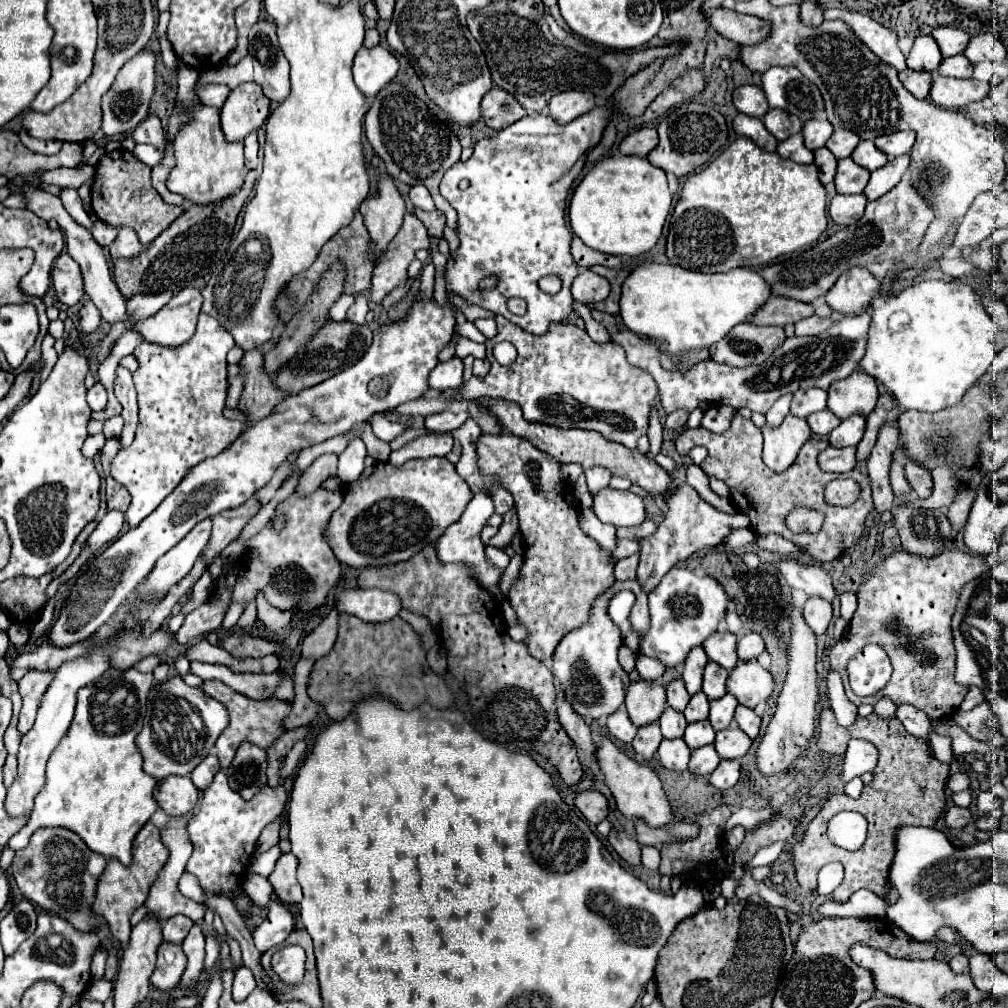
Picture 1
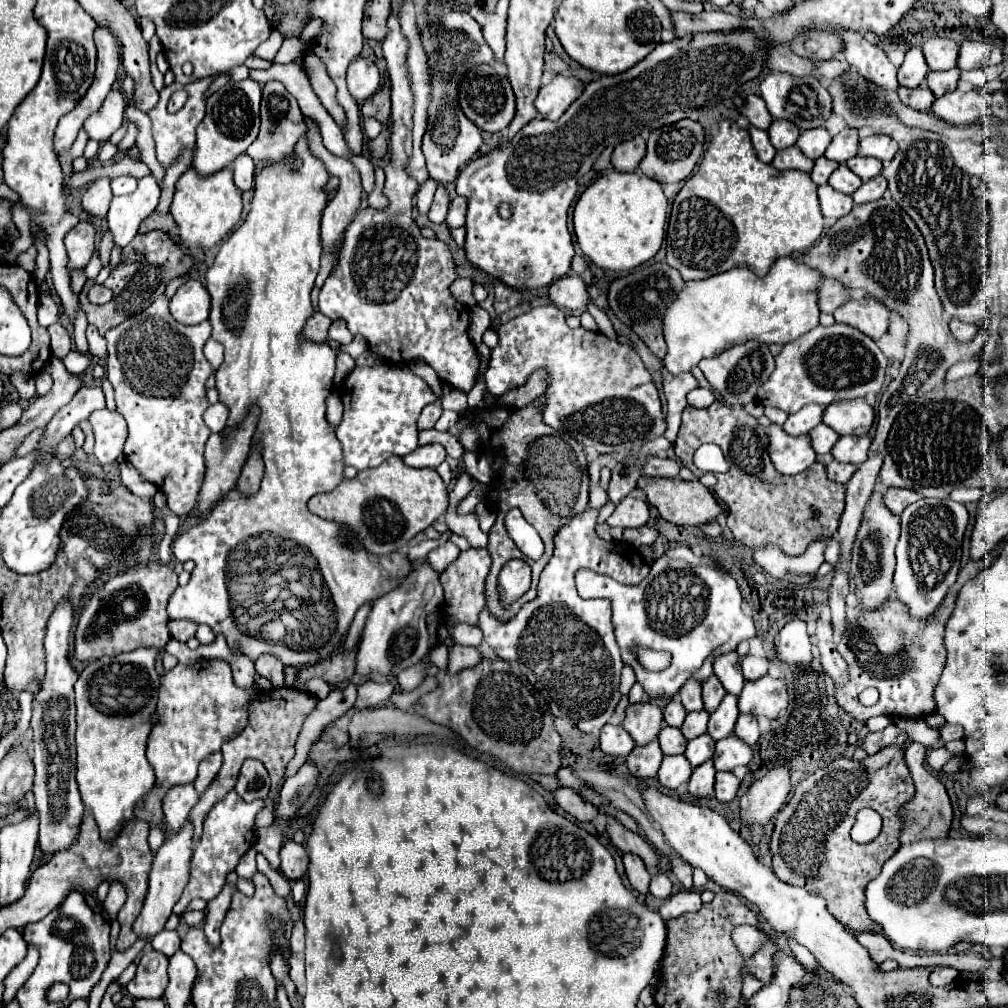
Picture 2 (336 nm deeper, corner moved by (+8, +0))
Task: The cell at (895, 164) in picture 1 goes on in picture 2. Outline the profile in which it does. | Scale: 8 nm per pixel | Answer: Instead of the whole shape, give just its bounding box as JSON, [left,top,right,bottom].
[853,175,887,205]

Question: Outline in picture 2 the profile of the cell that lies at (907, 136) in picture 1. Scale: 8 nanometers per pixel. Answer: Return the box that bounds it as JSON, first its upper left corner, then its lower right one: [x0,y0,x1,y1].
[859,135,897,161]

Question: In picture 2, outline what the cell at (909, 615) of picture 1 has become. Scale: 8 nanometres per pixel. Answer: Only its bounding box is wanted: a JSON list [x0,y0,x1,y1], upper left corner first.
[835,557,993,723]

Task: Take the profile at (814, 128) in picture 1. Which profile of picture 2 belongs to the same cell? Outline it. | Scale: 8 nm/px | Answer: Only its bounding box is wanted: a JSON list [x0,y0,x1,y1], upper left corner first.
[797,127,831,159]

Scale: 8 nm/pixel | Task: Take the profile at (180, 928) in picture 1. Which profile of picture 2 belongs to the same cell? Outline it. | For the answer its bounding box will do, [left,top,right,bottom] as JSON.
[151,929,181,957]

